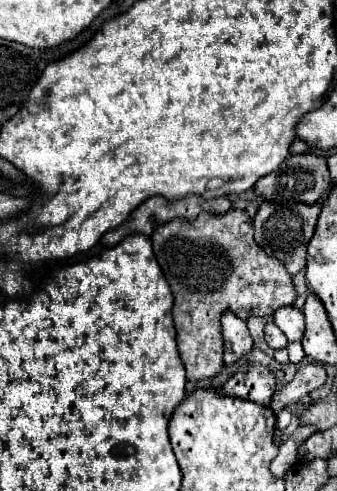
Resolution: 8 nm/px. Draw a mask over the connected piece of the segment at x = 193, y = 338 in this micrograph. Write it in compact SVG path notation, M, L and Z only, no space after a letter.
M230 209L224 215L200 213L194 221L172 219L164 225L158 225L152 233L154 255L172 287L174 293L174 325L178 331L178 349L186 365L186 375L190 381L204 381L216 377L224 369L224 339L220 317L226 311L232 311L240 319L250 317L270 317L278 307L292 305L296 301L296 287L288 275L284 263L272 259L256 241L252 231L252 219L244 209Z

